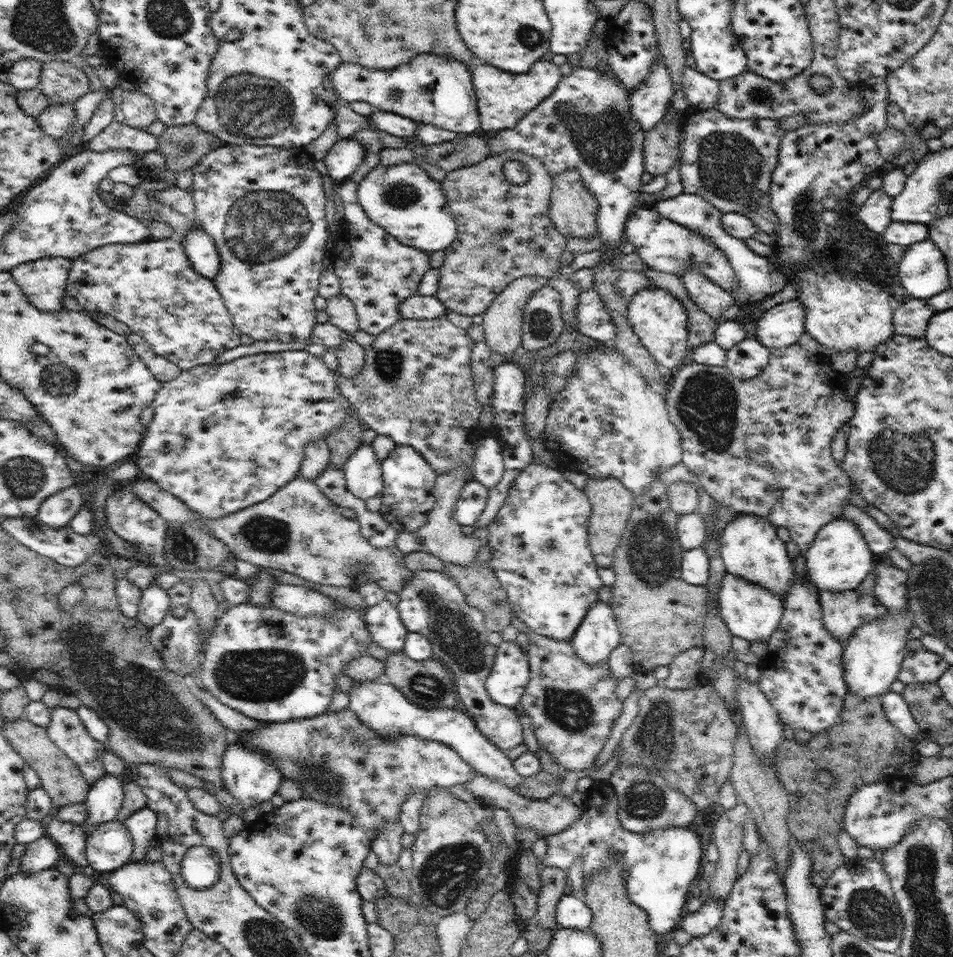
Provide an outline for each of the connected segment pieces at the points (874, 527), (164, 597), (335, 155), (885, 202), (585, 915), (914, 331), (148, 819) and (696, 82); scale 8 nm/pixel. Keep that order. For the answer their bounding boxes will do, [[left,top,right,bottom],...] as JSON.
[[841,503,894,554],[135,575,170,630],[323,138,365,183],[856,188,892,234],[556,895,592,930],[892,297,935,337],[124,806,158,861],[682,66,719,110]]

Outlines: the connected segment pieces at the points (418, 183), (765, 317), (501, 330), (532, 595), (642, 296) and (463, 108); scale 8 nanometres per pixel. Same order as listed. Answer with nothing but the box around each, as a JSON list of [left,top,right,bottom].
[[357,161,457,254],[752,298,806,351],[482,276,550,356],[487,458,603,642],[627,286,691,373],[331,52,481,135]]

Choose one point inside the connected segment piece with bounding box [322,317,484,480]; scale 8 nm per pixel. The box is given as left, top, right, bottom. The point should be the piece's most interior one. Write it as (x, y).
(416, 387)

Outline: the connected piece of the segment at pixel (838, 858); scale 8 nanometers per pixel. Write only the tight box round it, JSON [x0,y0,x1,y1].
[775,691,920,889]

